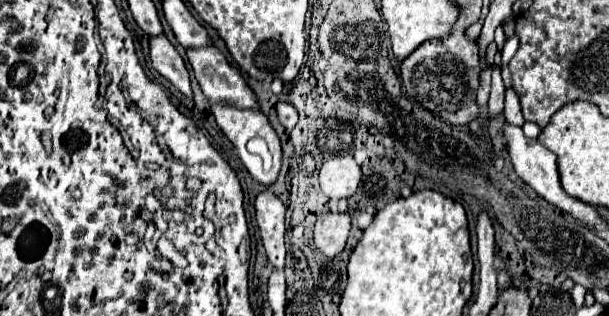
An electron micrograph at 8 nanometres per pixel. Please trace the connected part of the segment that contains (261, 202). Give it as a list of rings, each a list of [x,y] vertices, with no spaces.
[[[269,189],[255,197],[255,219],[269,261],[275,269],[285,267],[285,205]]]

